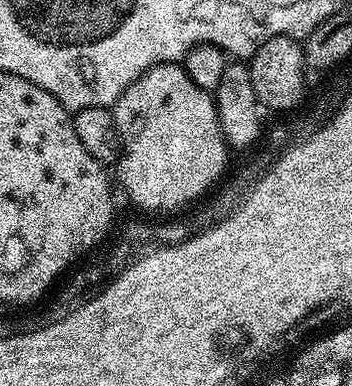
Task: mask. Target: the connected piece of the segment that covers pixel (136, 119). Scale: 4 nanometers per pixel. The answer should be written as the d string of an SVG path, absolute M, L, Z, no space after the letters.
M162 62L160 66L145 70L138 80L123 89L113 113L121 143L117 163L119 182L133 205L143 210L175 210L201 197L211 185L214 187L224 177L229 147L219 123L219 108L215 105L212 91L197 88L182 65Z

